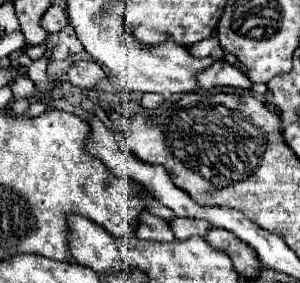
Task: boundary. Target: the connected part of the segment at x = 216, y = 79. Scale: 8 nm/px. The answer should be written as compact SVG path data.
M224 59L216 61L206 71L198 71L196 81L200 89L212 89L218 85L230 85L230 87L242 87L242 89L252 87L252 81L246 75L242 75L242 71L238 71L232 63L226 63Z

